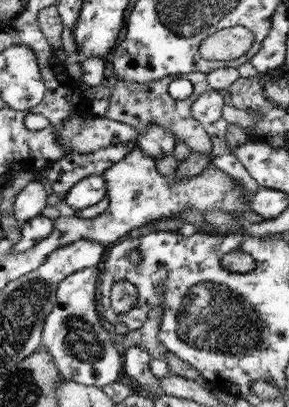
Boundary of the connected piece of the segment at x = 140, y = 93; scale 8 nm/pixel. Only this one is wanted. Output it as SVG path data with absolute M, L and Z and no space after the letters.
M193 72L179 75L179 77L189 79L194 87L191 97L186 100L173 100L167 91L169 83L176 77L173 75L165 76L157 81L150 81L150 83L129 83L122 77L115 77L111 82L112 94L109 100L109 109L103 117L132 125L138 131L138 135L151 124L159 124L171 132L176 137L176 141L183 140L192 153L210 156L211 139L205 132L205 126L199 123L192 114L193 102L209 88L206 74Z

